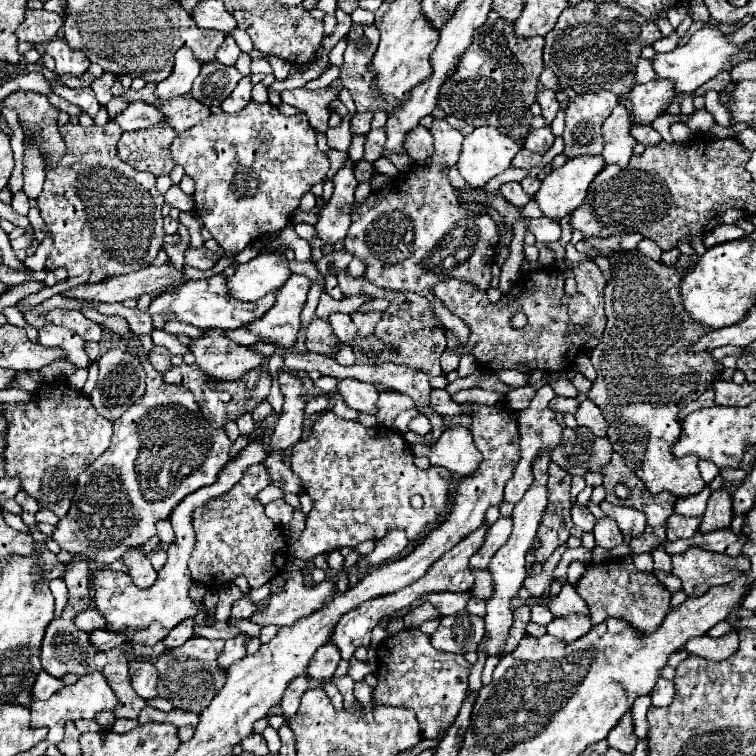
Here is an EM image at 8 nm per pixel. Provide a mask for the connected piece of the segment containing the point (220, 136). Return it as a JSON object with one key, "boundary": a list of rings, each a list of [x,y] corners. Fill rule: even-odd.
{"boundary":[[[249,102],[247,108],[235,114],[211,114],[201,124],[179,134],[171,146],[171,154],[195,180],[195,214],[203,220],[217,244],[231,252],[241,252],[255,240],[279,232],[299,208],[303,194],[309,192],[315,182],[323,182],[329,170],[329,158],[317,148],[317,132],[305,114],[287,118],[275,106],[259,102]]]}

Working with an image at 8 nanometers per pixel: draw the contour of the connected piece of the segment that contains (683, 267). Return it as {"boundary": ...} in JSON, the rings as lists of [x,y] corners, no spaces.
{"boundary":[[[635,250],[611,252],[607,260],[613,268],[611,278],[605,286],[607,328],[599,348],[591,352],[591,362],[597,370],[597,378],[593,380],[593,388],[581,398],[589,398],[601,408],[603,416],[609,420],[607,438],[611,440],[613,450],[625,458],[629,468],[645,482],[645,486],[653,494],[667,490],[677,498],[693,496],[695,492],[701,492],[705,488],[705,482],[697,468],[697,456],[671,456],[673,436],[681,436],[681,422],[677,418],[677,412],[687,402],[697,400],[697,392],[705,392],[707,384],[711,384],[717,374],[721,374],[721,368],[717,366],[717,360],[711,356],[711,352],[689,352],[689,346],[695,344],[699,336],[713,330],[703,328],[701,324],[691,324],[691,316],[687,316],[687,310],[683,308],[683,300],[679,296],[679,284],[691,270],[691,260],[681,255],[675,266],[667,266],[663,262],[643,258],[643,254]]]}

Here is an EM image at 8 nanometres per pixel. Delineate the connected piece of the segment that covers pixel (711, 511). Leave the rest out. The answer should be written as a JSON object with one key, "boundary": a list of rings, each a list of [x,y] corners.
{"boundary":[[[719,488],[711,494],[707,510],[703,514],[703,522],[699,526],[699,532],[713,532],[721,528],[729,528],[733,522],[731,512],[731,494],[727,488]]]}

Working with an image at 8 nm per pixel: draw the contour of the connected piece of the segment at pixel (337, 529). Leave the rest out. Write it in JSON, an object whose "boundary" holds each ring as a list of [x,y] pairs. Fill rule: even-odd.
{"boundary":[[[331,410],[321,412],[313,424],[311,438],[293,446],[291,452],[291,470],[301,478],[303,488],[313,500],[313,510],[307,514],[307,528],[301,532],[299,540],[291,546],[291,556],[313,560],[317,554],[325,554],[337,548],[355,548],[363,540],[379,540],[387,532],[399,528],[407,532],[411,542],[419,540],[421,532],[439,522],[447,512],[447,496],[451,486],[451,472],[441,466],[431,466],[429,470],[419,470],[413,464],[413,454],[401,434],[393,428],[365,428],[359,422],[343,420]],[[413,494],[423,498],[423,508],[411,508],[409,500]]]}

